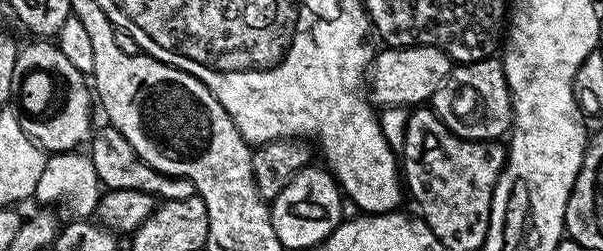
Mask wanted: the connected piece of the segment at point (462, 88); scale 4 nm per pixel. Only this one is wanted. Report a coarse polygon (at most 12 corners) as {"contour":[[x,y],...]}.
{"contour":[[501,60],[455,64],[432,108],[457,137],[512,129]]}

